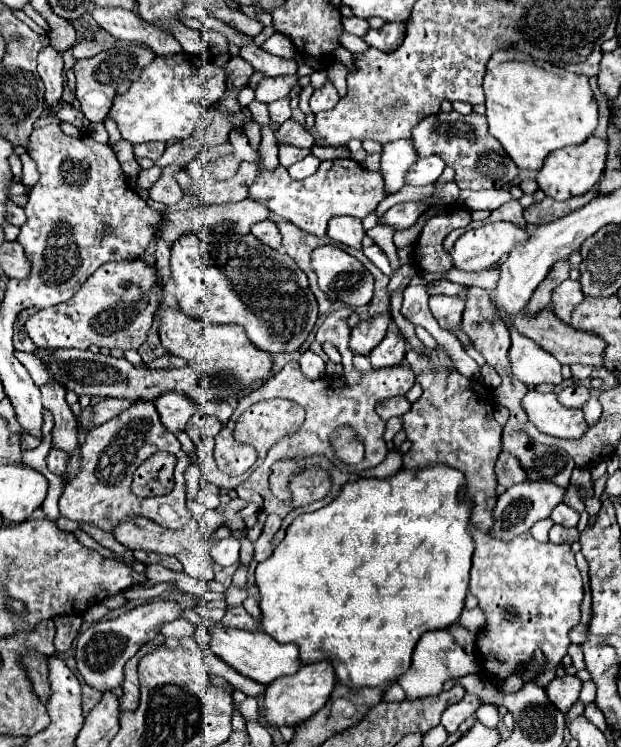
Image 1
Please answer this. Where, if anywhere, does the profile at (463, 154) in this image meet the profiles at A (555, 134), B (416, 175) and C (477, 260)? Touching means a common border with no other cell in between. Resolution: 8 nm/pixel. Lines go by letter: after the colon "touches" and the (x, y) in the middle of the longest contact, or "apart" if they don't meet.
A: touches (500, 143)
B: touches (438, 155)
C: apart

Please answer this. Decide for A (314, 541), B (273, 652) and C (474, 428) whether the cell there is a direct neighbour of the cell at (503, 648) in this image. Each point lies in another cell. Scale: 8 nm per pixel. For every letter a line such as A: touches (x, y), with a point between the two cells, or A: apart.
A: touches (472, 554)
B: apart
C: touches (477, 527)

